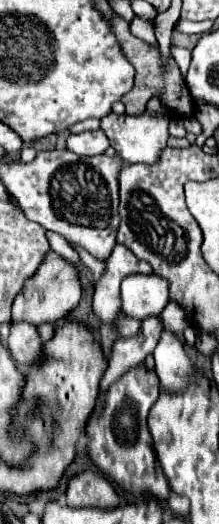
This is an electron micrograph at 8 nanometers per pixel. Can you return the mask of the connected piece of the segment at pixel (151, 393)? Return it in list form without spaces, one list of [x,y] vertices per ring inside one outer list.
[[[122,375],[108,389],[104,413],[94,413],[88,421],[86,435],[90,439],[88,455],[104,475],[112,477],[122,489],[132,495],[152,493],[156,499],[164,501],[170,495],[168,481],[156,463],[152,436],[146,425],[148,411],[156,403],[158,395],[158,375]]]

